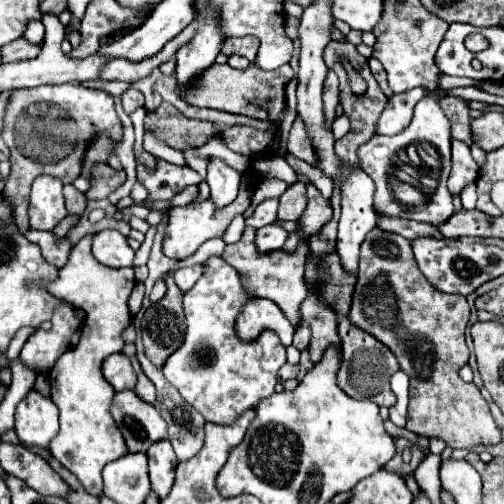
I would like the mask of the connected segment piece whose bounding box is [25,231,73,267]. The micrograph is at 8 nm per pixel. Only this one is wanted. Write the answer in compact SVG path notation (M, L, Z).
M27 231L25 237L33 243L37 243L41 247L41 253L45 255L45 259L49 259L49 263L55 263L57 267L63 267L69 259L69 253L73 249L71 241L67 237L57 237L53 235L53 231Z

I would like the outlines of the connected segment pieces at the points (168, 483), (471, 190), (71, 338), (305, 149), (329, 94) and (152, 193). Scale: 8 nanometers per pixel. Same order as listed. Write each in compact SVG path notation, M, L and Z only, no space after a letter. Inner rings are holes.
M157 441L153 447L147 451L149 455L149 477L151 477L151 489L157 493L159 499L165 499L173 487L173 477L175 477L175 465L177 457L171 447L171 443Z
M467 183L463 187L461 201L463 201L463 207L475 207L475 201L477 201L477 187L475 187L475 183Z
M61 303L53 313L51 331L35 331L19 353L19 361L35 373L49 373L61 353L73 347L81 335L81 323L73 317L73 307Z
M295 119L291 131L289 131L289 141L287 141L287 149L291 155L311 163L311 165L317 165L317 151L313 147L313 139L303 123L303 119Z
M329 69L325 85L323 85L323 113L325 113L325 125L331 127L335 121L335 109L339 103L339 79L333 69Z
M157 159L155 169L149 171L149 167L141 161L137 161L137 181L147 189L145 203L155 201L169 201L177 193L181 193L189 185L199 185L201 175L191 169L189 165L173 165L163 159Z

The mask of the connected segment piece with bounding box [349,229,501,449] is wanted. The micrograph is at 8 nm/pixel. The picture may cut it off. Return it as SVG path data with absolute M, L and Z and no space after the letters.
M369 231L361 243L361 261L359 277L353 291L353 301L349 309L349 321L373 335L377 341L387 345L397 357L399 367L409 375L409 409L405 429L413 431L419 437L439 437L449 447L475 447L479 443L491 445L501 441L501 431L495 425L485 399L473 383L465 383L459 377L459 369L469 359L469 349L465 345L465 327L469 321L469 305L463 295L437 291L419 271L417 261L411 251L411 241L401 239L401 235L385 231Z

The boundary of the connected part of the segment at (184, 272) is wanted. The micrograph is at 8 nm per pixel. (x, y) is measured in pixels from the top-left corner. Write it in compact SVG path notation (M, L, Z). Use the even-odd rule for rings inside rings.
M191 265L191 267L181 267L175 271L175 283L179 285L181 291L189 291L197 281L199 277L205 273L205 267L203 265Z

